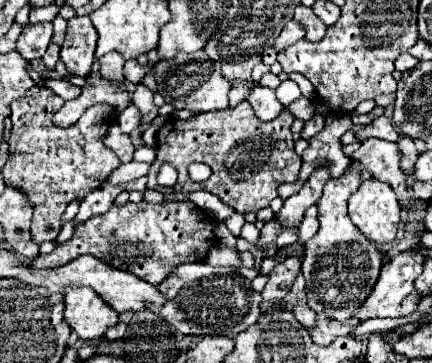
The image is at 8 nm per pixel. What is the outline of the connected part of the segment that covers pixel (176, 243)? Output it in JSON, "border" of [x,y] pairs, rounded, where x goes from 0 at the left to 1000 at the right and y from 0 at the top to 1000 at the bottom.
{"border":[[[444,554],[407,559],[292,559],[287,570],[259,565],[250,587],[222,592],[199,614],[176,620],[167,658],[134,675],[120,697],[79,713],[83,741],[125,741],[171,719],[185,702],[213,702],[245,730],[301,747],[352,785],[370,785],[421,725],[472,719],[500,664],[500,603],[454,570]]]}

